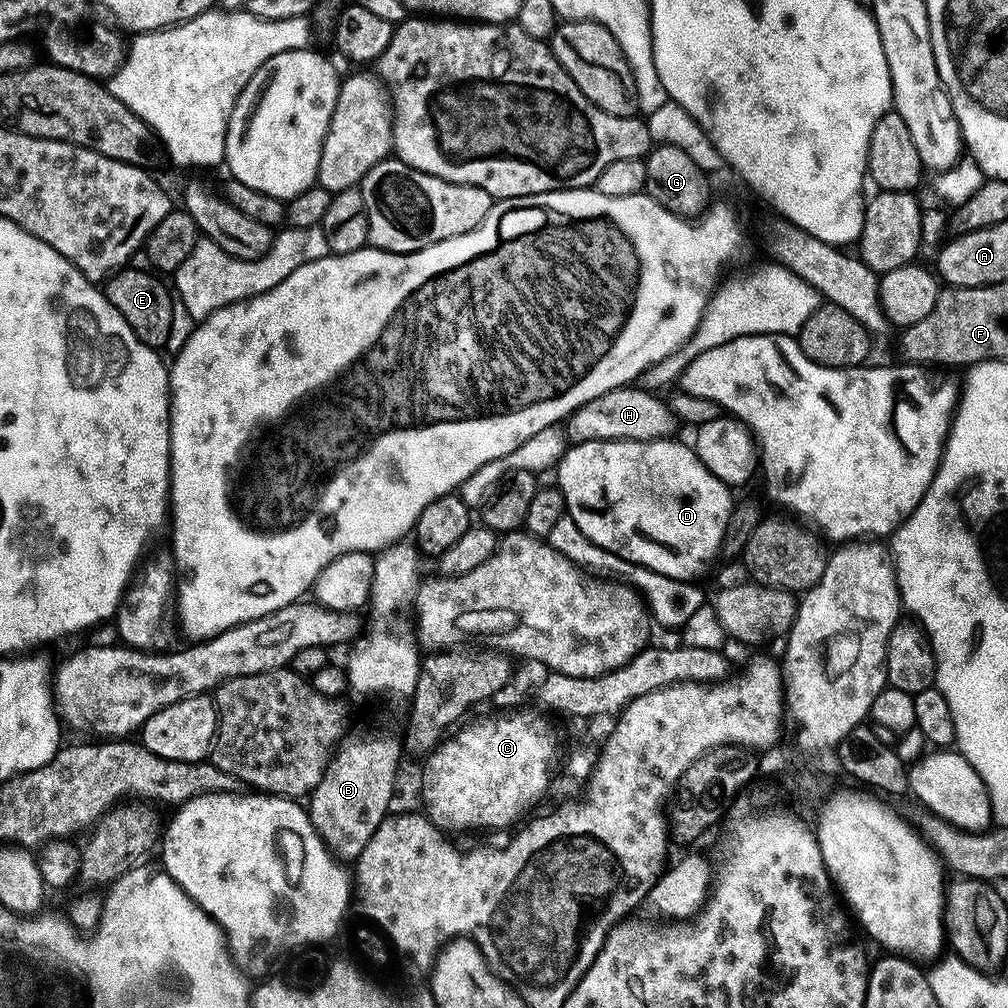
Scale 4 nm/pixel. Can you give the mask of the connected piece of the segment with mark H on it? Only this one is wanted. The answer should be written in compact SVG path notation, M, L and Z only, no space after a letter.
M635 386L610 390L572 413L566 422L567 437L572 444L585 444L591 440L667 440L675 437L678 419L672 412L671 403L664 401L663 404L660 398Z

